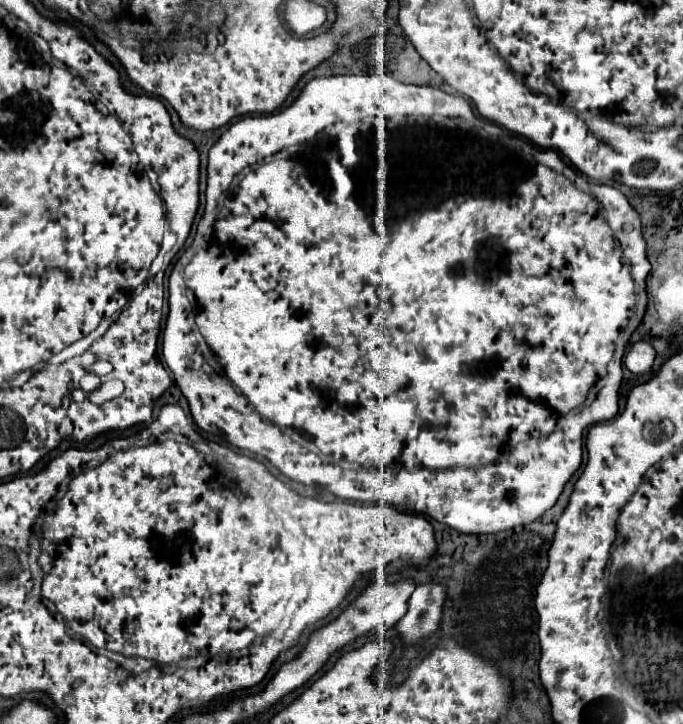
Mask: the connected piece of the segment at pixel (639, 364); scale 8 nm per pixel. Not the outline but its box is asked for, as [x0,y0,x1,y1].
[625,341,655,375]

